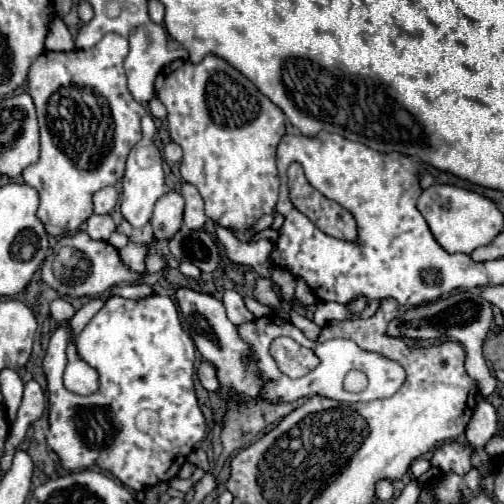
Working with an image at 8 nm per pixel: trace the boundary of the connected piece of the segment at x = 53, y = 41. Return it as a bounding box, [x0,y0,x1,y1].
[45,18,75,52]

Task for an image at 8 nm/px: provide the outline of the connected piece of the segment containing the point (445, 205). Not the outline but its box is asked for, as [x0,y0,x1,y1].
[417,184,503,254]

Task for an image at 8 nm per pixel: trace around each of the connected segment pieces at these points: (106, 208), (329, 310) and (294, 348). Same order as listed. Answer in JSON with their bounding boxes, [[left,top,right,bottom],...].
[[93,186,117,214],[313,302,359,326],[269,336,319,378]]

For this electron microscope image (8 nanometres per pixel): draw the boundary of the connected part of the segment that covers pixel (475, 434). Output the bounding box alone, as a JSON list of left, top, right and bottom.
[465,400,497,468]

